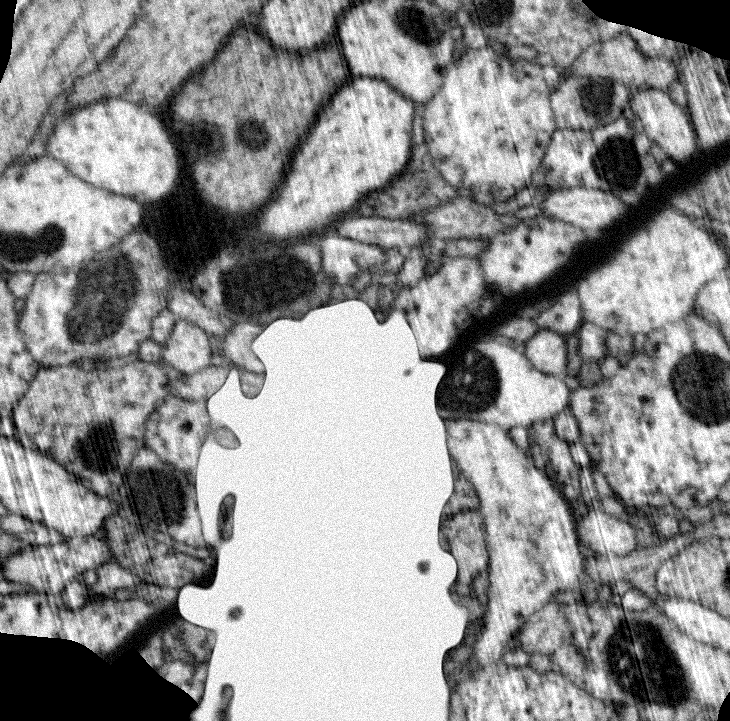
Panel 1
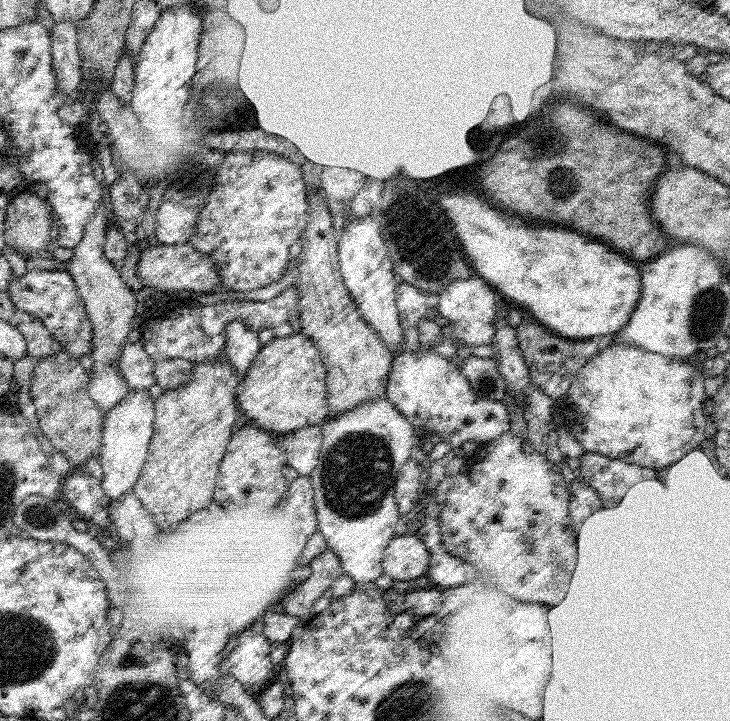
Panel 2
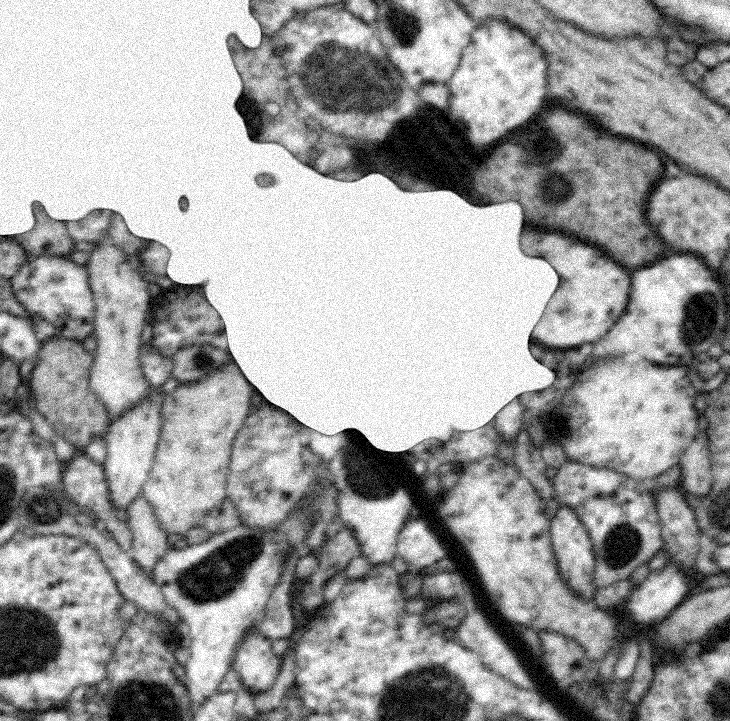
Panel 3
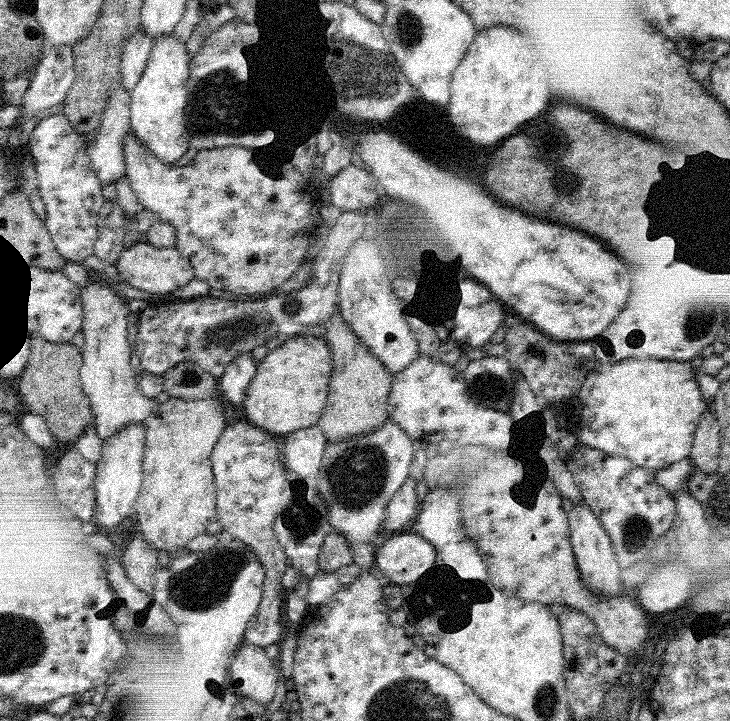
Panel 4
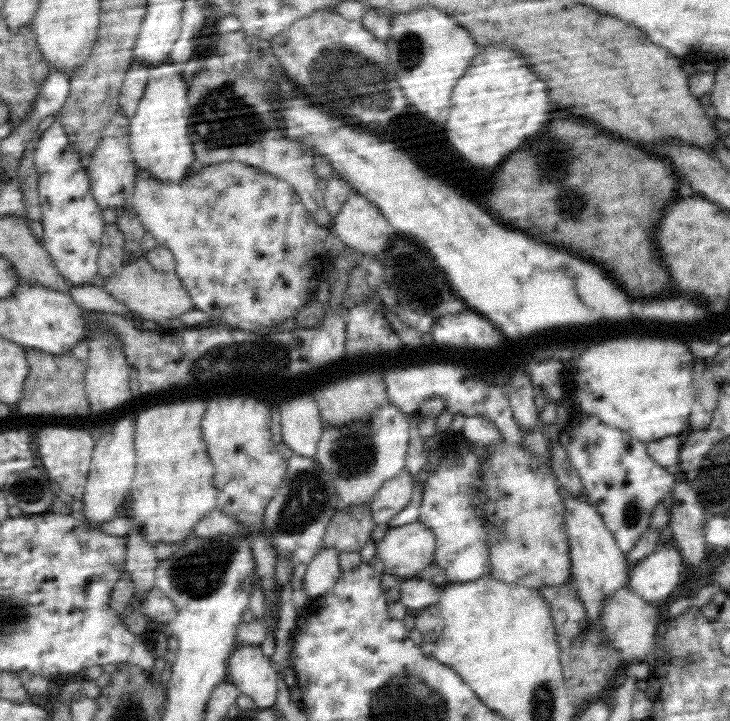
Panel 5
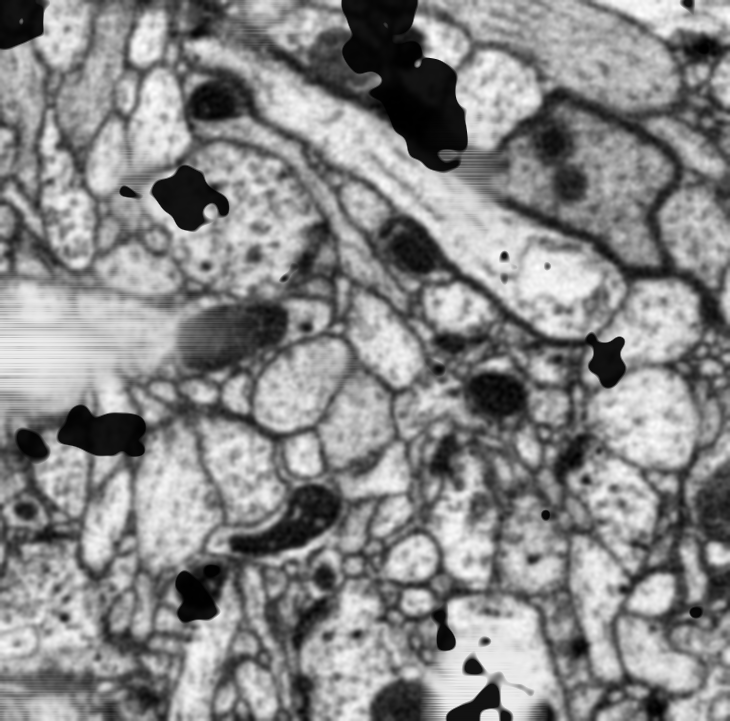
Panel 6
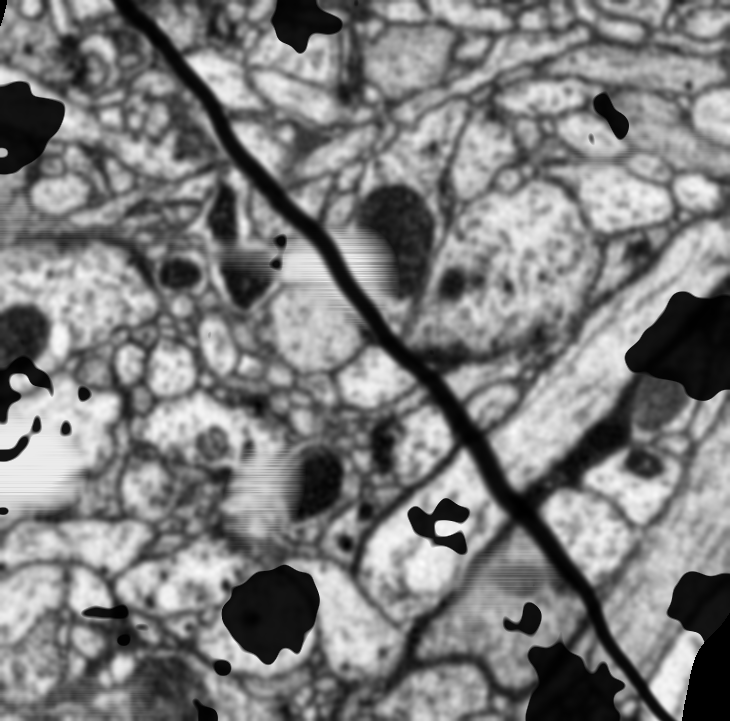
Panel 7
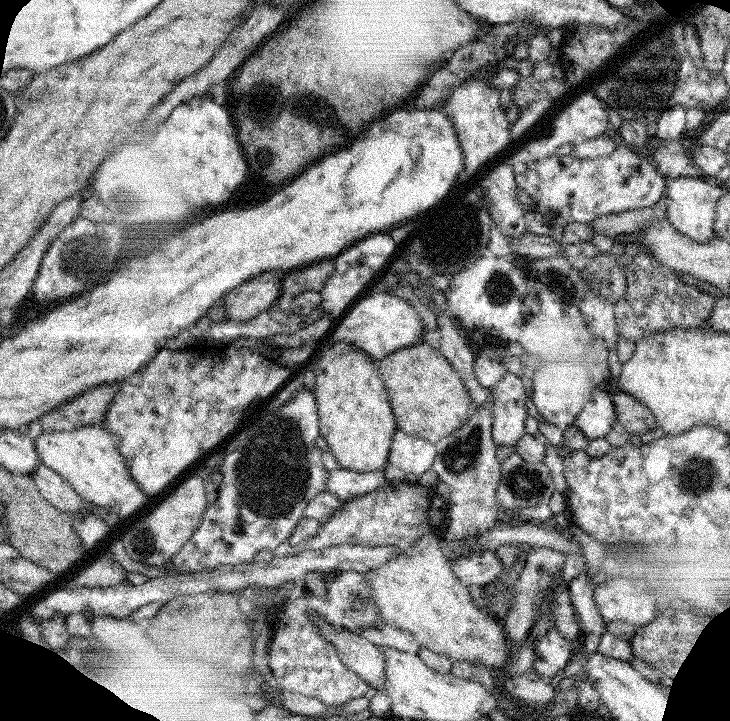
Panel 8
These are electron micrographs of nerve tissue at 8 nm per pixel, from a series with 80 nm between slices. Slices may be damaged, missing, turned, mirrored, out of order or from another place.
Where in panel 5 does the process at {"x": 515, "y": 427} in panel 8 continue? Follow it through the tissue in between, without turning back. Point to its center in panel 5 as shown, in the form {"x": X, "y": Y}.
{"x": 393, "y": 497}

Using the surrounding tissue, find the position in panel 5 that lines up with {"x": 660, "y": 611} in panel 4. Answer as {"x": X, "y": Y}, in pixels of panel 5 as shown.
{"x": 658, "y": 595}

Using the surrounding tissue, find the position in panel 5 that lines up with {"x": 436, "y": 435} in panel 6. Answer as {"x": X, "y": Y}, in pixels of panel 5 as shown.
{"x": 432, "y": 408}

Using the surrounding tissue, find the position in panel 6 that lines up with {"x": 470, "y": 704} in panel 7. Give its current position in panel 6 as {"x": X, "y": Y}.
{"x": 697, "y": 210}

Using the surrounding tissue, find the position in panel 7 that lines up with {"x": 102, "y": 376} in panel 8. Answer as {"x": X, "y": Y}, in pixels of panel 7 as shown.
{"x": 619, "y": 288}

